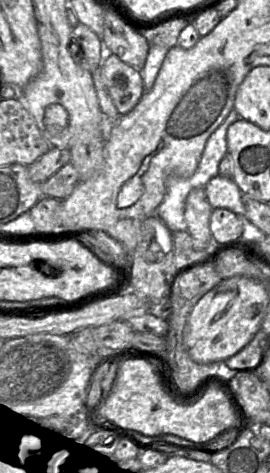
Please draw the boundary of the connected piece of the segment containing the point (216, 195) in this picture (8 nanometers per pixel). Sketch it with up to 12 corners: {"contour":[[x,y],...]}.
{"contour":[[217,175],[204,190],[213,209],[244,217],[243,193],[233,178]]}

